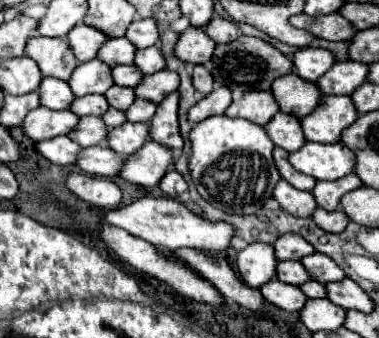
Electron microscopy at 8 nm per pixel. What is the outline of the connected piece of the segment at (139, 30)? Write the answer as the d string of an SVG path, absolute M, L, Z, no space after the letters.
M138 18L128 26L126 38L136 44L136 48L148 48L160 42L160 28L156 18Z

